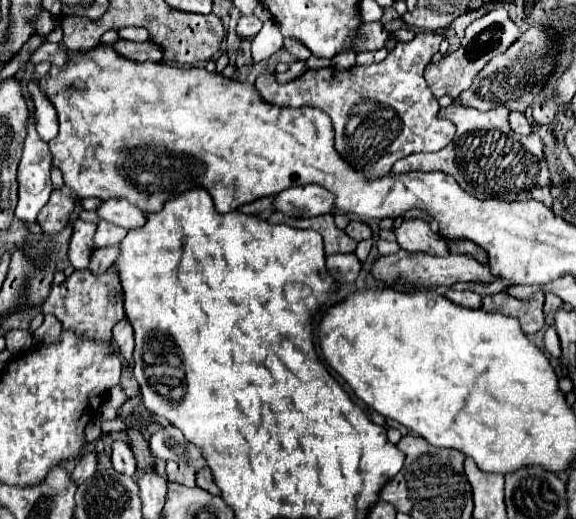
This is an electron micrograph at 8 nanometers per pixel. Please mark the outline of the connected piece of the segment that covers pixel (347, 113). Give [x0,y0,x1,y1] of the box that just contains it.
[255,31,455,179]

